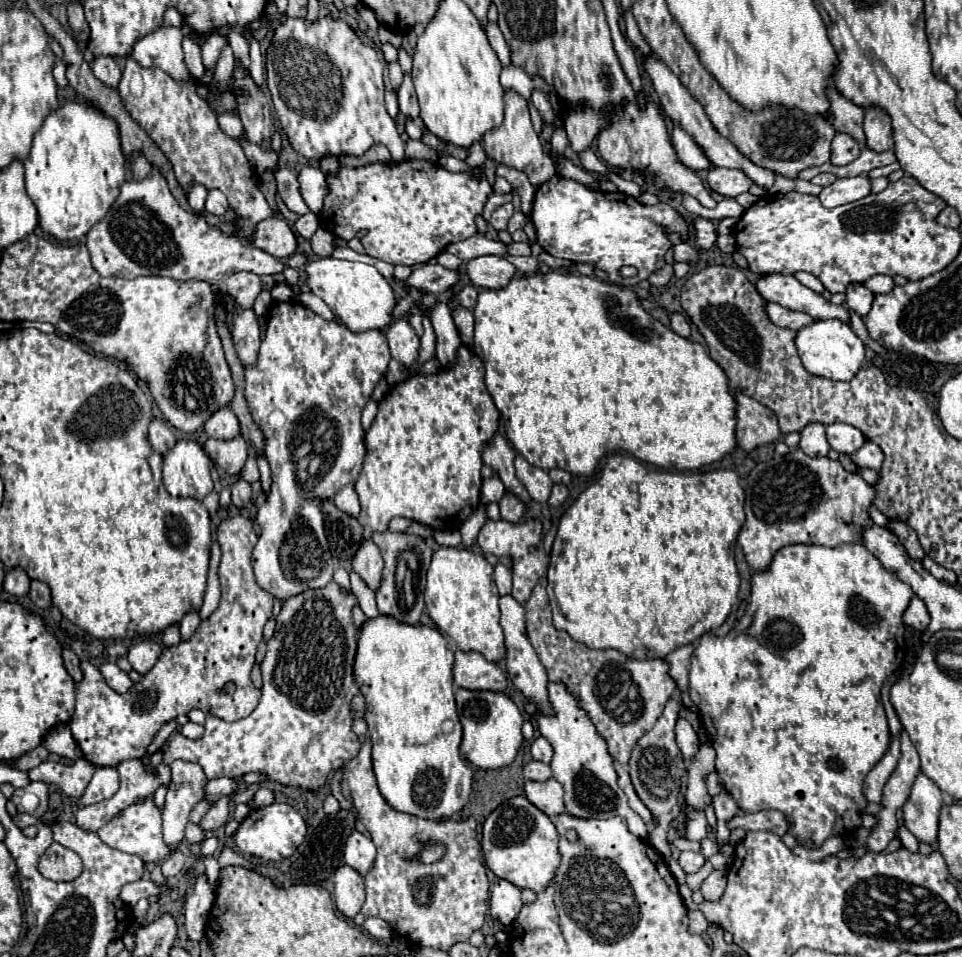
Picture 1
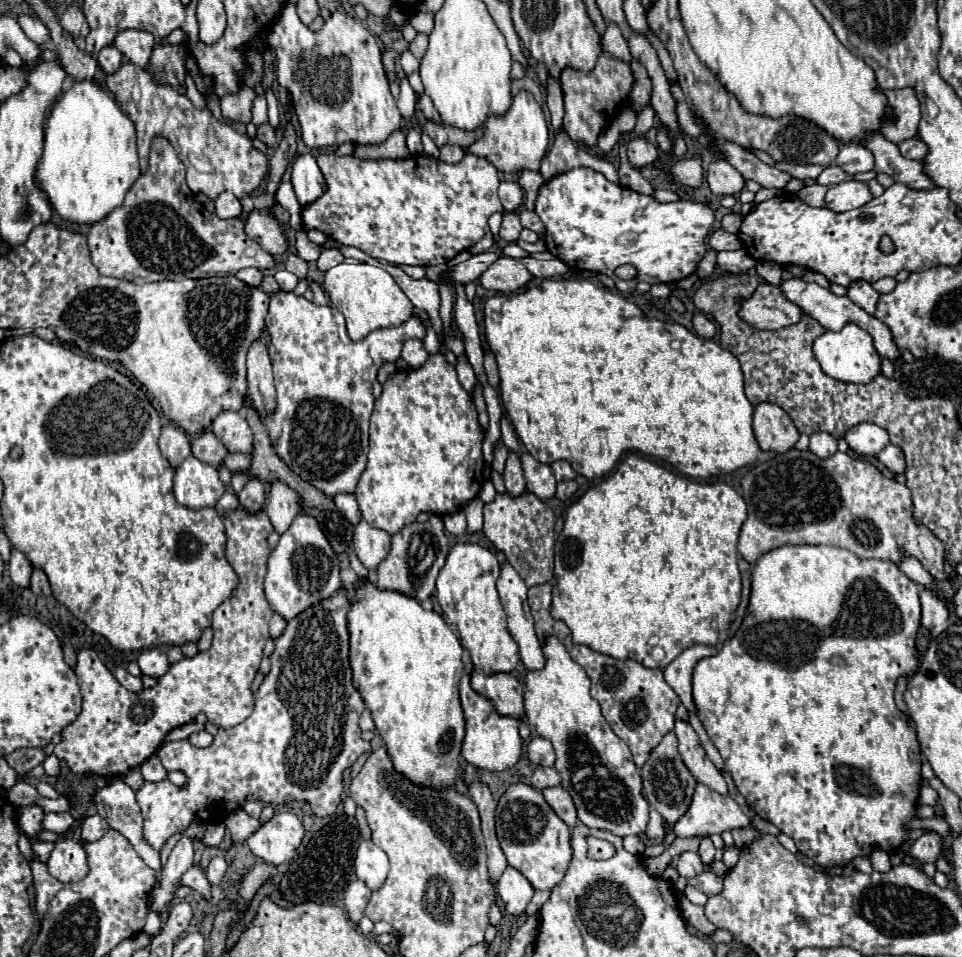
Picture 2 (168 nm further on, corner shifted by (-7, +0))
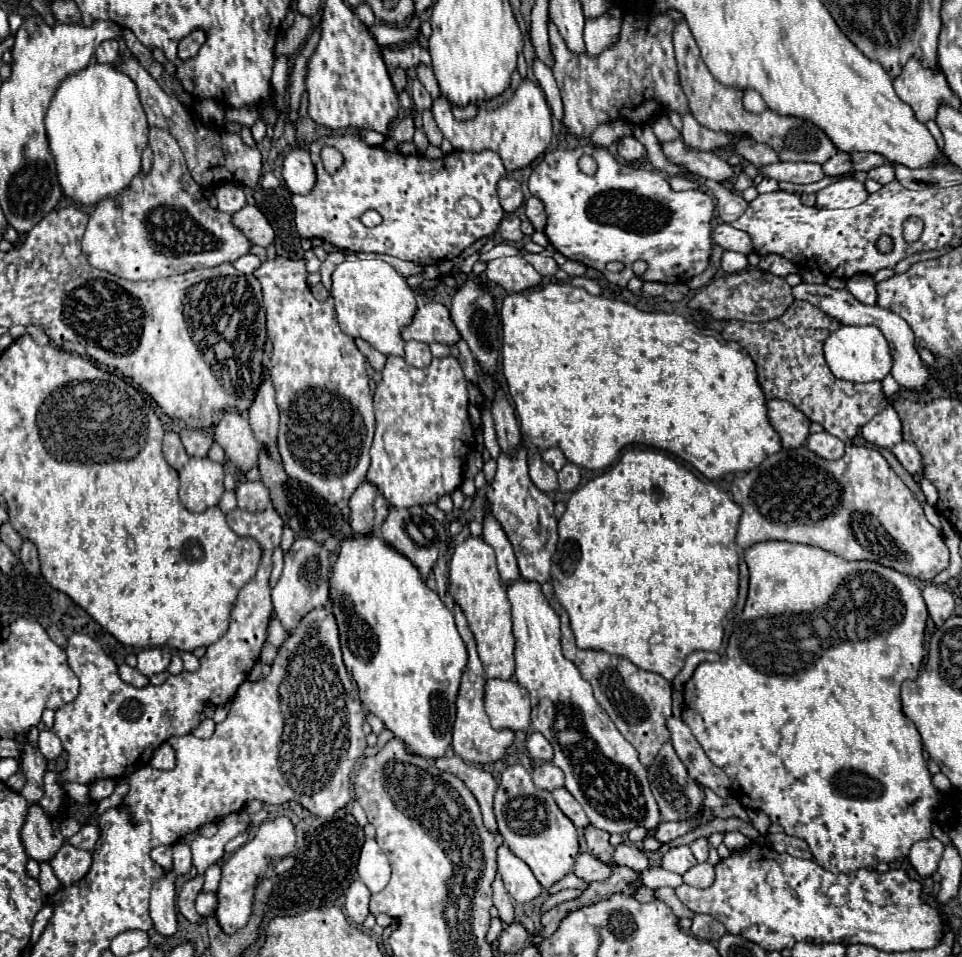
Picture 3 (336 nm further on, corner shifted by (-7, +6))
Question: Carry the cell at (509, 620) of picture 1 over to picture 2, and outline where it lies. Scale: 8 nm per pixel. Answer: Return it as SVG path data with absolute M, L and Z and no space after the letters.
M504 561L500 567L502 569L496 581L496 589L504 605L504 611L508 615L508 629L520 647L522 665L526 667L526 671L542 669L544 655L534 631L534 619L526 601L528 587L524 585L520 575L514 571L514 567L508 561Z

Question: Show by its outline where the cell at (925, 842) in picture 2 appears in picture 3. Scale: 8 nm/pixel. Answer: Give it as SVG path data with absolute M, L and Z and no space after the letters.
M922 839L910 847L908 859L922 877L928 877L936 871L942 851L944 851L944 845L938 839Z

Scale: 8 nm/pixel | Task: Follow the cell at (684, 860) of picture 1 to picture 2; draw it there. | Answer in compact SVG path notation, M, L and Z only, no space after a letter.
M688 851L688 853L682 853L682 855L678 857L676 869L678 869L680 877L690 879L690 877L700 875L700 873L704 871L704 865L702 865L702 861L700 861L700 855L698 855L698 853L690 853L690 851Z

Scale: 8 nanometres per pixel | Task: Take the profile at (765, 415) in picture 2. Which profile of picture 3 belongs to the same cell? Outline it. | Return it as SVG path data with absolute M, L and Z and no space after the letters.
M770 399L766 403L766 407L768 407L770 425L780 435L784 449L800 447L806 443L810 421L792 403L780 401L780 399Z

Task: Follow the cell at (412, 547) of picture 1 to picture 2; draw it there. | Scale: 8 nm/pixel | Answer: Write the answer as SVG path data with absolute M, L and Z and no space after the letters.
M432 515L426 523L410 523L402 527L396 535L392 535L392 547L388 557L376 569L376 585L380 589L400 591L418 601L428 599L434 593L434 583L438 571L444 567L448 555L448 537L444 533L444 523L440 517Z

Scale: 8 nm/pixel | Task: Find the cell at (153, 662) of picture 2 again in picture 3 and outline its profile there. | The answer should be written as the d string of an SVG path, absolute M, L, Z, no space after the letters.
M150 647L150 649L142 649L138 653L138 665L136 669L140 673L144 673L146 677L152 677L156 673L166 671L168 663L170 663L170 649L168 647Z

